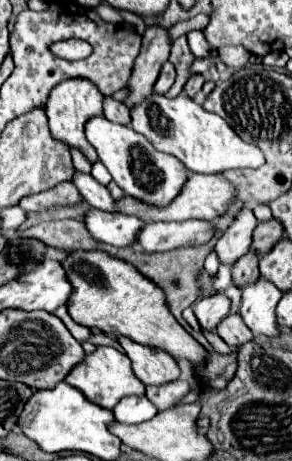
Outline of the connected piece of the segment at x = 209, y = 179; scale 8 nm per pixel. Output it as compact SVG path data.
M190 174L190 178L186 180L186 184L182 186L180 194L168 204L168 206L154 206L154 204L146 204L146 202L140 202L138 198L130 198L130 196L122 196L120 200L114 200L116 208L124 214L132 214L144 222L172 222L172 220L214 220L216 216L224 214L228 204L232 202L234 198L234 190L232 190L232 184L214 174L214 176L208 176L208 174Z

